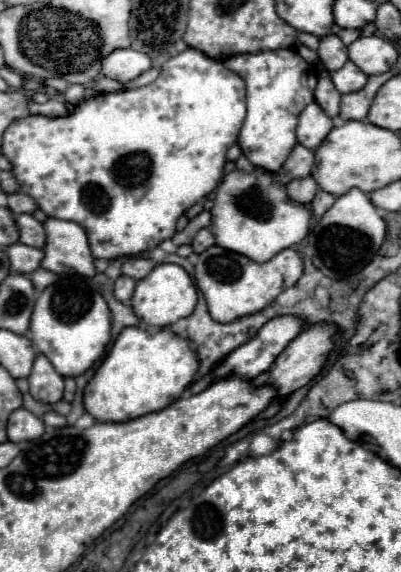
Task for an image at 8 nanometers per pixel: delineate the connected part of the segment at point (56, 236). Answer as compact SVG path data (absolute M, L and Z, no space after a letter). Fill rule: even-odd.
M48 218L46 228L46 246L42 268L58 274L76 272L80 276L94 276L94 256L88 246L86 230L76 222L66 222L58 218Z

